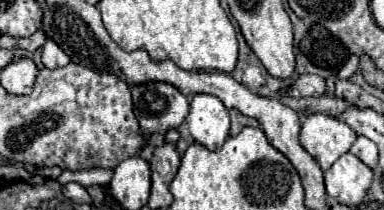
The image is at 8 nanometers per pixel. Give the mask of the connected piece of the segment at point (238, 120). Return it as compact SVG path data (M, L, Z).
M231 114L231 136L237 136L245 126L257 126L255 118L247 118L243 114Z

